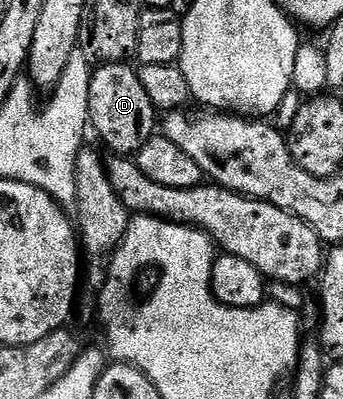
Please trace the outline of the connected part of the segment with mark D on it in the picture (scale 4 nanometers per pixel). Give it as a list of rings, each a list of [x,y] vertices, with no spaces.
[[[128,62],[123,63],[103,63],[93,67],[93,76],[91,77],[91,89],[89,90],[89,117],[91,127],[97,130],[97,135],[103,142],[109,146],[108,150],[114,155],[129,157],[151,138],[159,127],[159,111],[153,106],[151,97],[147,95],[146,89],[138,75],[138,68],[130,65]]]

